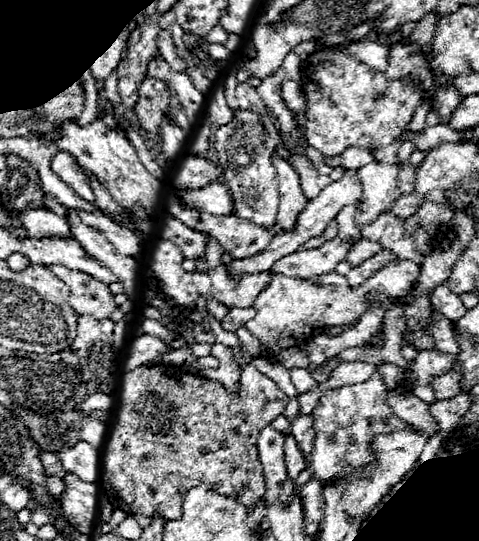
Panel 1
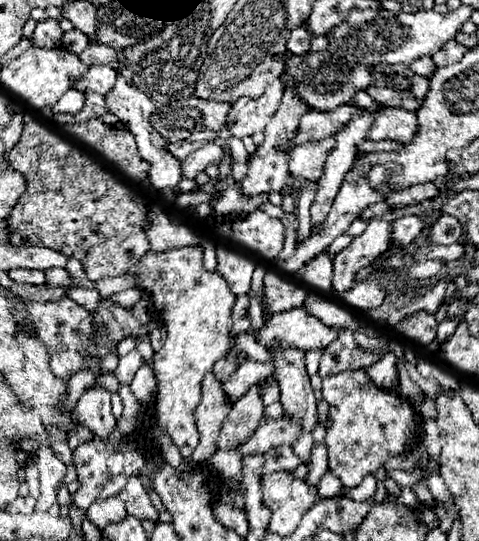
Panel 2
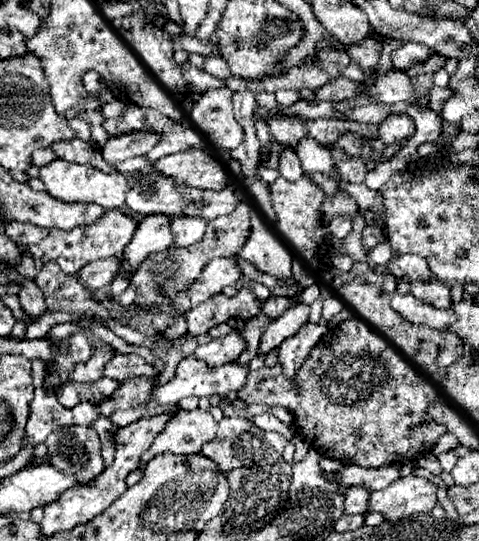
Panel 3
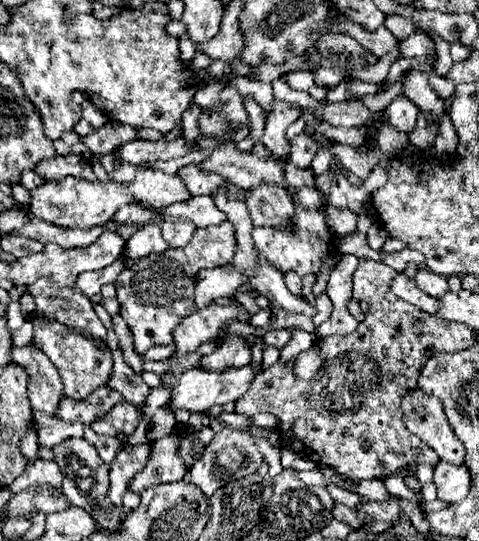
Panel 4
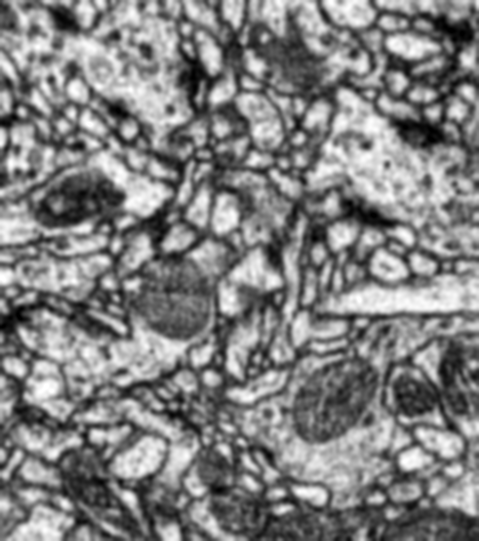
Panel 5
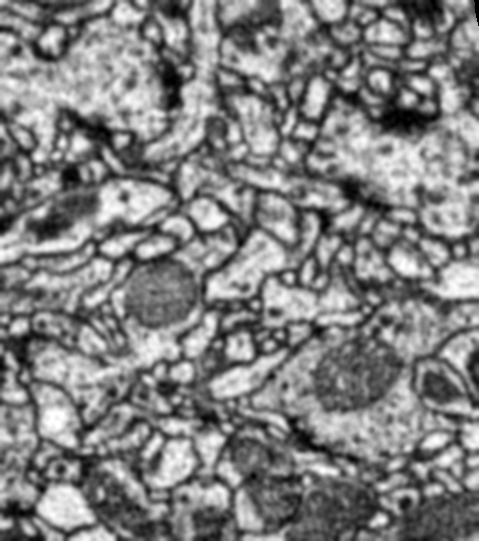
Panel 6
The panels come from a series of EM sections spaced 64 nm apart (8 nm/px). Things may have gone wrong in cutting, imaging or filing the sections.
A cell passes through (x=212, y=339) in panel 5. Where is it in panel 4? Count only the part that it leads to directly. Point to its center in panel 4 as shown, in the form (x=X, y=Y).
(x=199, y=327)

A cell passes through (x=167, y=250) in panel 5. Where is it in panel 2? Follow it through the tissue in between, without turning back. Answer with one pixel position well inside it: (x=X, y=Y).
(x=368, y=246)

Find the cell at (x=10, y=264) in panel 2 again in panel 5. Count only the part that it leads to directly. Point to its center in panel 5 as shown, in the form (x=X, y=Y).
(x=390, y=270)

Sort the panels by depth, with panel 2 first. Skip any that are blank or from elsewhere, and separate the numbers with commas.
2, 1, 3, 4, 6, 5

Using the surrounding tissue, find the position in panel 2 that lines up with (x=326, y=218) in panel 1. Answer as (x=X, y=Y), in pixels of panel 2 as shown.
(x=278, y=359)

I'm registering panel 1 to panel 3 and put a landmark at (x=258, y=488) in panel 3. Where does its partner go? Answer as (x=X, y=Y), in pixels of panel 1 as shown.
(x=60, y=376)

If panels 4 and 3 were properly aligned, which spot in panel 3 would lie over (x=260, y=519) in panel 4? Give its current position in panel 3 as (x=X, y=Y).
(x=273, y=512)

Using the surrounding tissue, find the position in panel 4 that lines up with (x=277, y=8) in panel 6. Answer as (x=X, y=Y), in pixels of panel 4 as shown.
(x=316, y=4)

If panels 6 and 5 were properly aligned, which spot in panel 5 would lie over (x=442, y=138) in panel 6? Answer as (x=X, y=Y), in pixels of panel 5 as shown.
(x=454, y=163)

